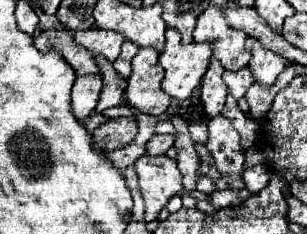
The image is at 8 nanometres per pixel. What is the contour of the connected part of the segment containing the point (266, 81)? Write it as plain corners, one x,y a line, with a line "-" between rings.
247,38
245,50
251,52
249,70
251,70
253,78
255,78
255,82
261,84
261,86
273,86
277,76
287,66
287,60
281,58
279,54
263,48
261,42
257,42
255,38

